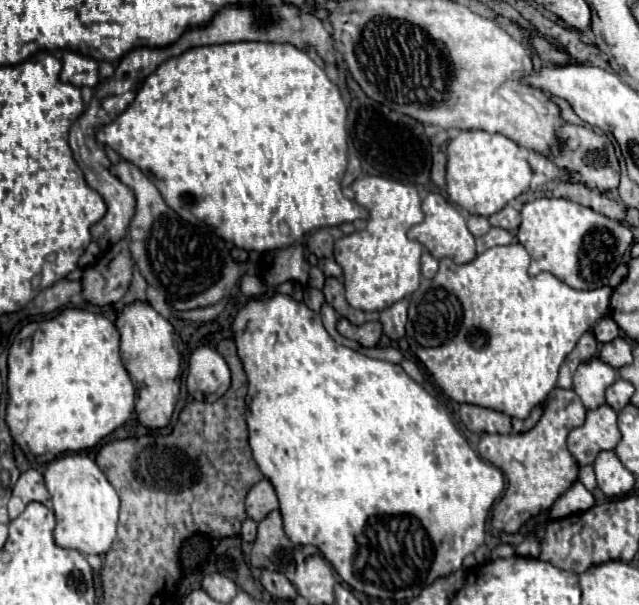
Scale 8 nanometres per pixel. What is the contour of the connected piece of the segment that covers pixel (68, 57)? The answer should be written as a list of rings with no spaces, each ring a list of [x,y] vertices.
[[[64,51],[60,79],[64,83],[72,83],[76,87],[84,87],[84,85],[94,87],[100,81],[98,79],[98,63],[76,51]]]

